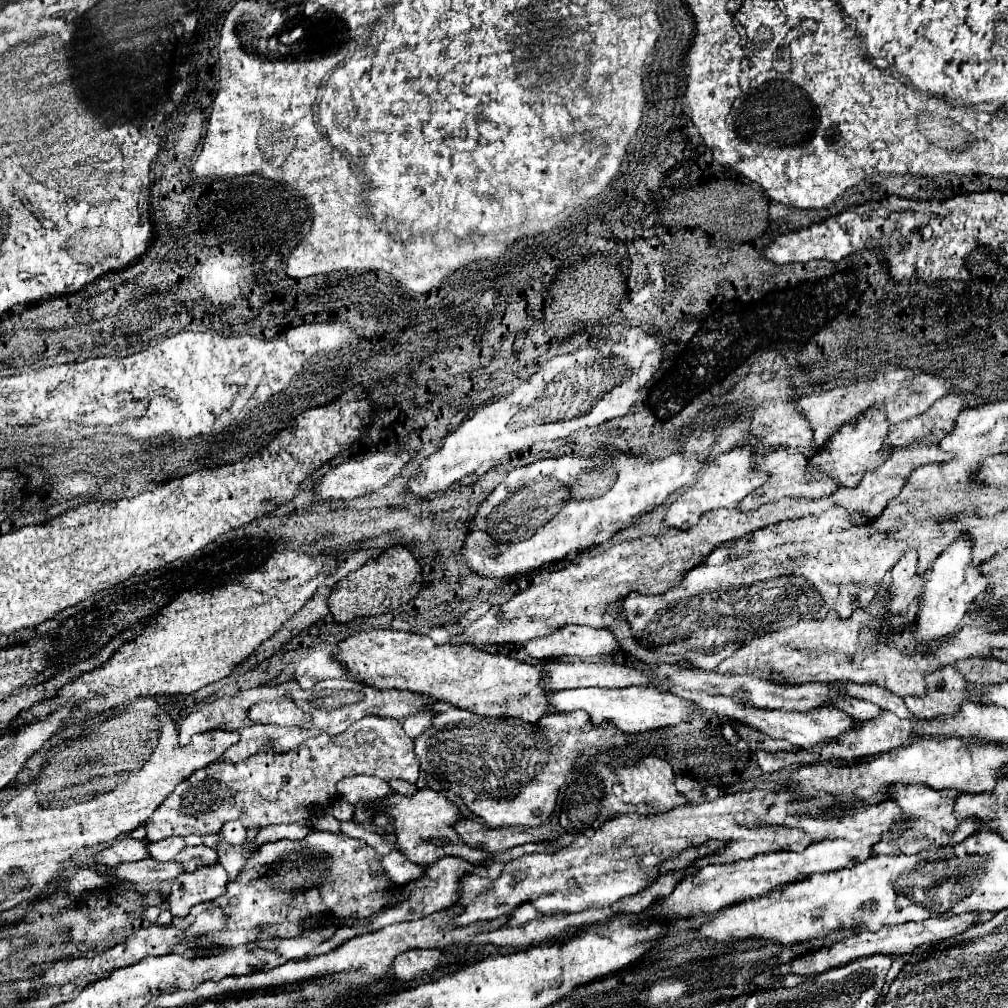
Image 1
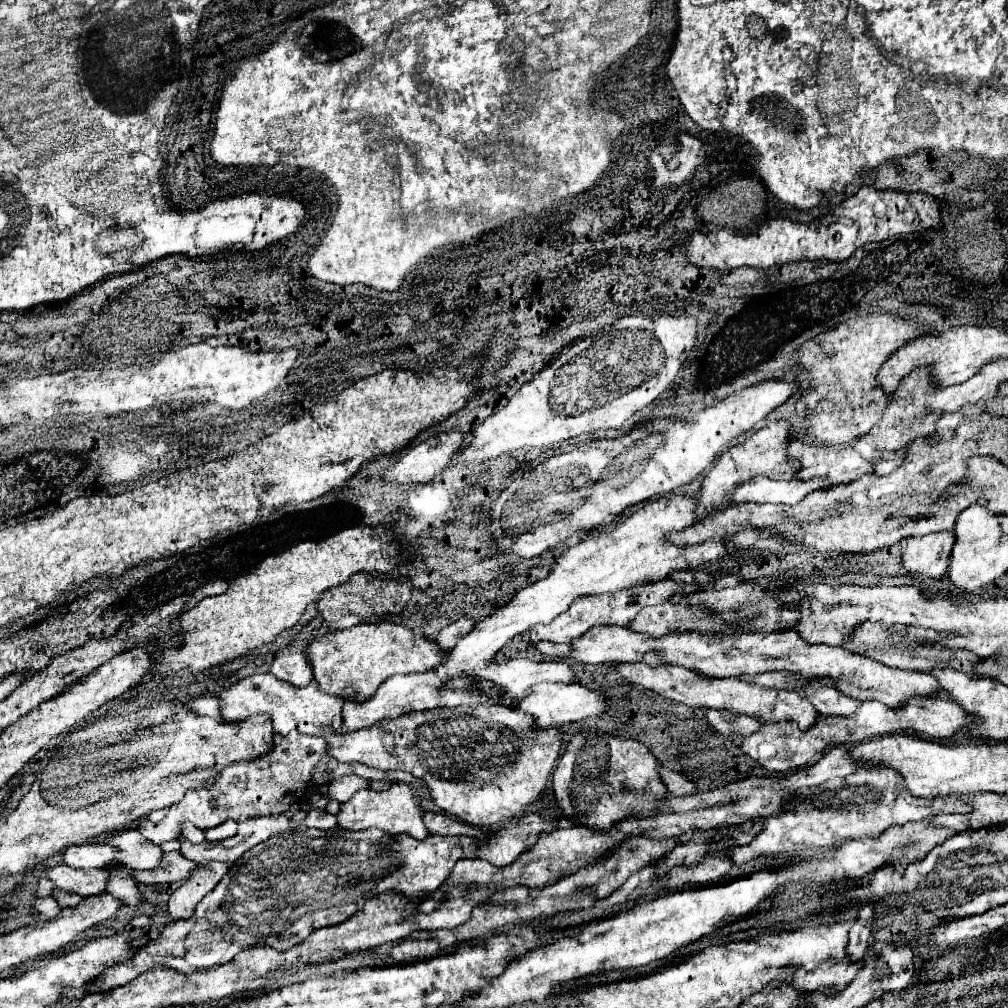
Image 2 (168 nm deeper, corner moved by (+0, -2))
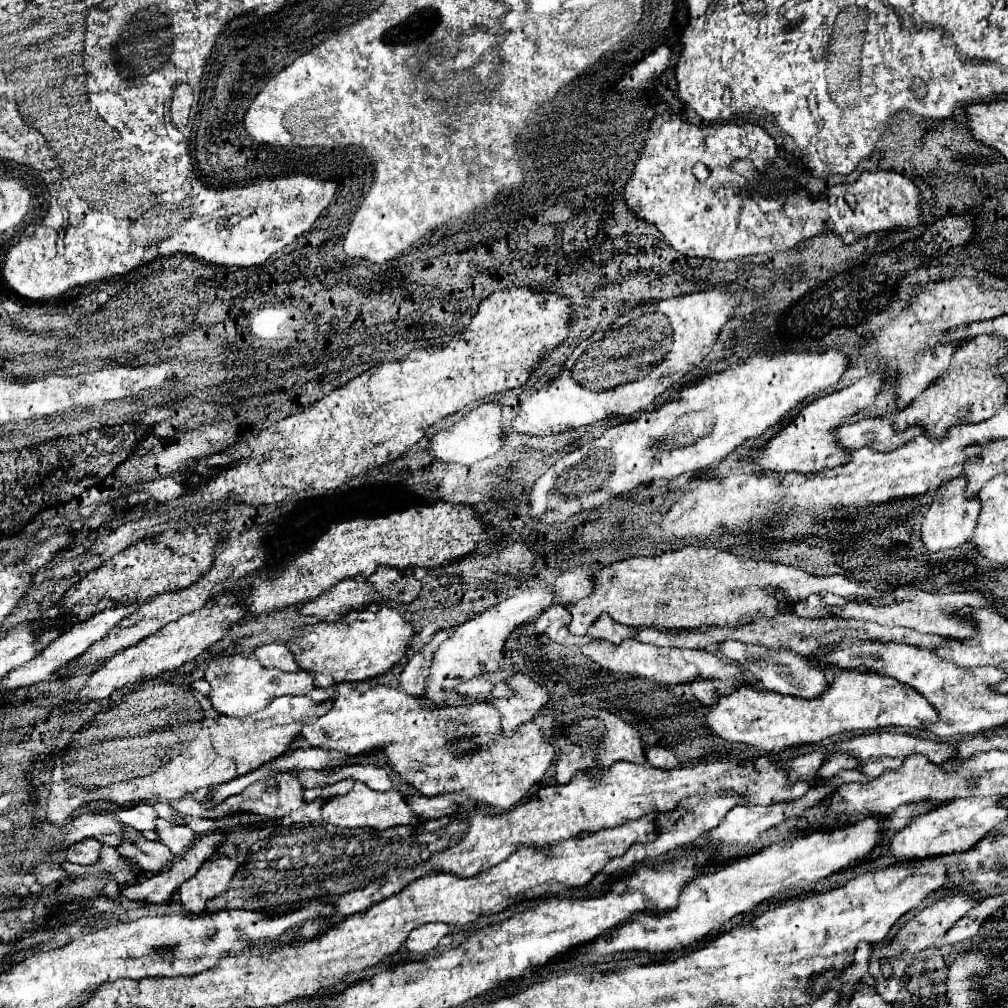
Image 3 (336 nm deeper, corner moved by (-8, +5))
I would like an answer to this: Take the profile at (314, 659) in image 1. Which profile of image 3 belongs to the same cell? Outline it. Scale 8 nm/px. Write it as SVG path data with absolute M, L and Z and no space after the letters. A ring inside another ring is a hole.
M282 643L262 645L254 651L254 657L262 663L262 667L280 669L280 671L298 671L300 669L296 665L294 657L290 655L290 651L286 649L286 645L282 645Z

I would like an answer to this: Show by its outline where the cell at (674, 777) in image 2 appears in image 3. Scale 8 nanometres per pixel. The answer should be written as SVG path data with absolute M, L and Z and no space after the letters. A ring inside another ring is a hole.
M644 745L644 753L648 763L654 767L660 767L660 769L680 767L680 755L676 755L676 751L666 749L662 745Z

